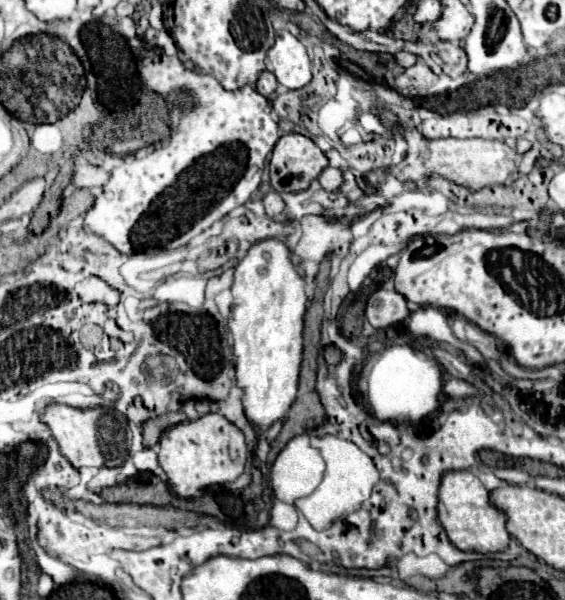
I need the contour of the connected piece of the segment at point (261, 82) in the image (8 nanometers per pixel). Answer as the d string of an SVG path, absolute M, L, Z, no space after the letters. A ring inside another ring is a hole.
M270 70L260 72L260 76L258 76L258 80L256 80L256 90L260 90L260 94L264 94L264 96L274 96L276 86L278 86L276 76L274 76Z

